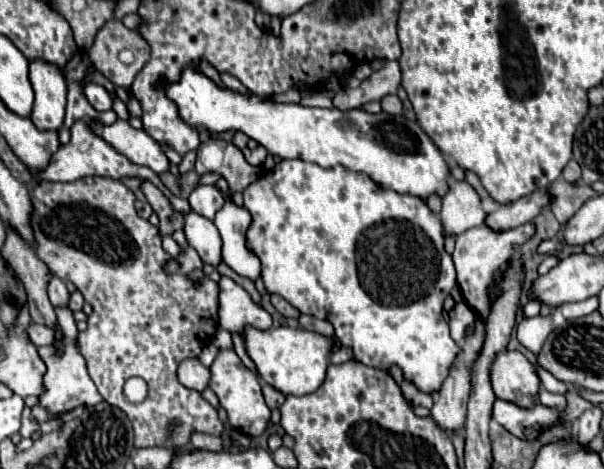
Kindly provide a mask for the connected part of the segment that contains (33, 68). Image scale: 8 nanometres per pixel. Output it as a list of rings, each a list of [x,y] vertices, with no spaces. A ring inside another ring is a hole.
[[[30,61],[30,83],[36,93],[34,109],[30,113],[32,123],[38,129],[58,131],[64,121],[66,109],[66,79],[58,65],[46,65],[46,61]]]

